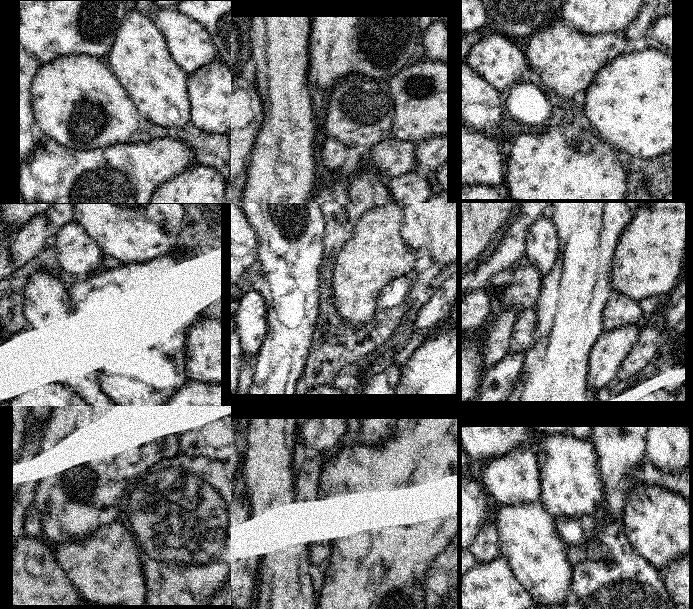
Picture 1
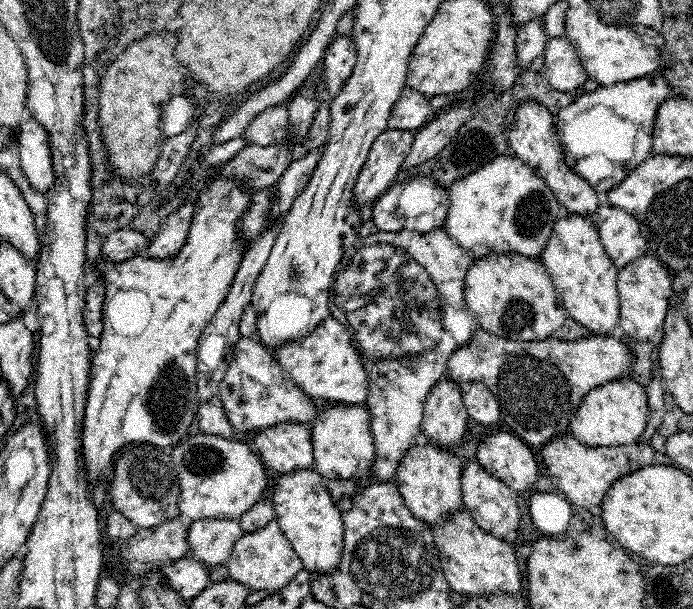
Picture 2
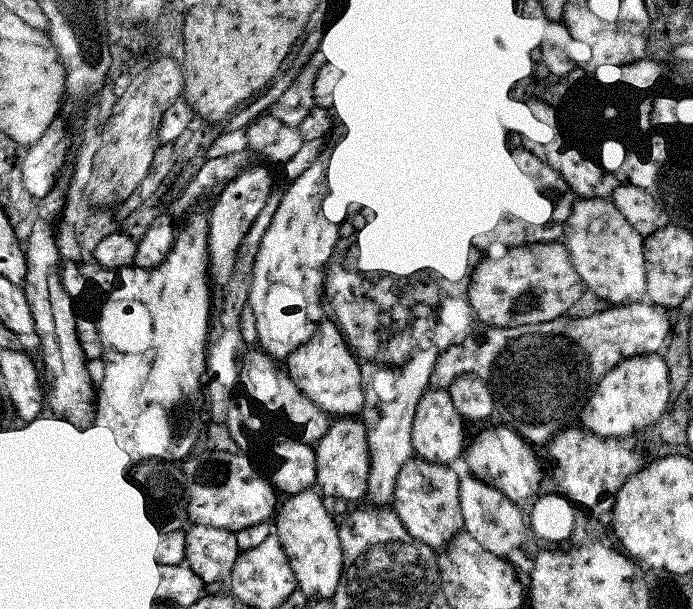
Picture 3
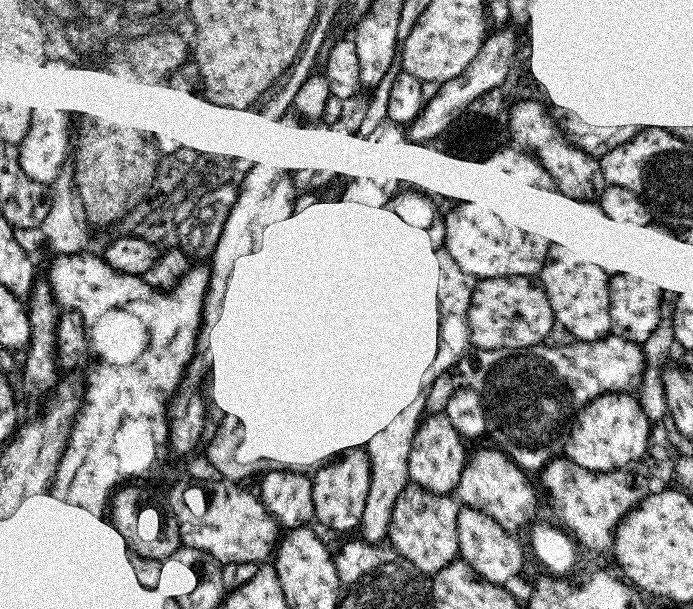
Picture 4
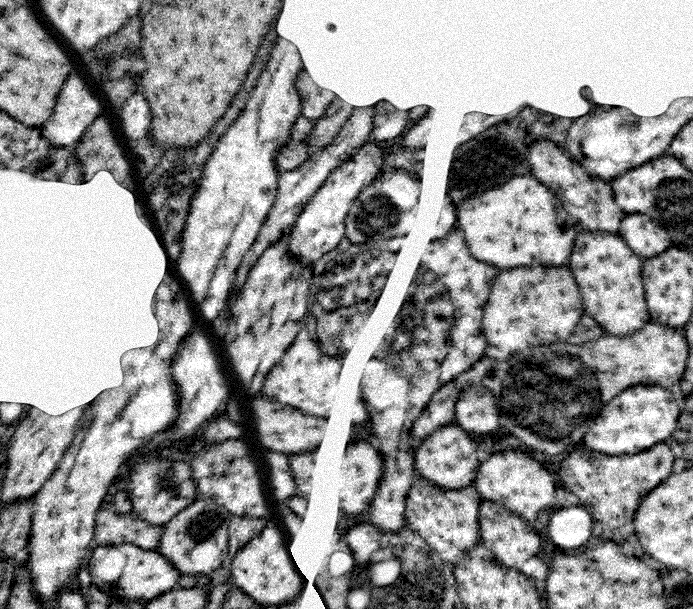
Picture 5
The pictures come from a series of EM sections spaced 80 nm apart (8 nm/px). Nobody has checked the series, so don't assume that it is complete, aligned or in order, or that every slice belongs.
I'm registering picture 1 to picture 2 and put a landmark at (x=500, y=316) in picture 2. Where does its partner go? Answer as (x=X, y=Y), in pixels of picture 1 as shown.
(x=69, y=126)

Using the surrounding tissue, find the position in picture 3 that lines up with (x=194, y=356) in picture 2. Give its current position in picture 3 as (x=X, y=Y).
(x=203, y=369)

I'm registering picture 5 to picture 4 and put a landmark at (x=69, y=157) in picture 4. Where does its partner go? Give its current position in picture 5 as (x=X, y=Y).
(x=85, y=130)

